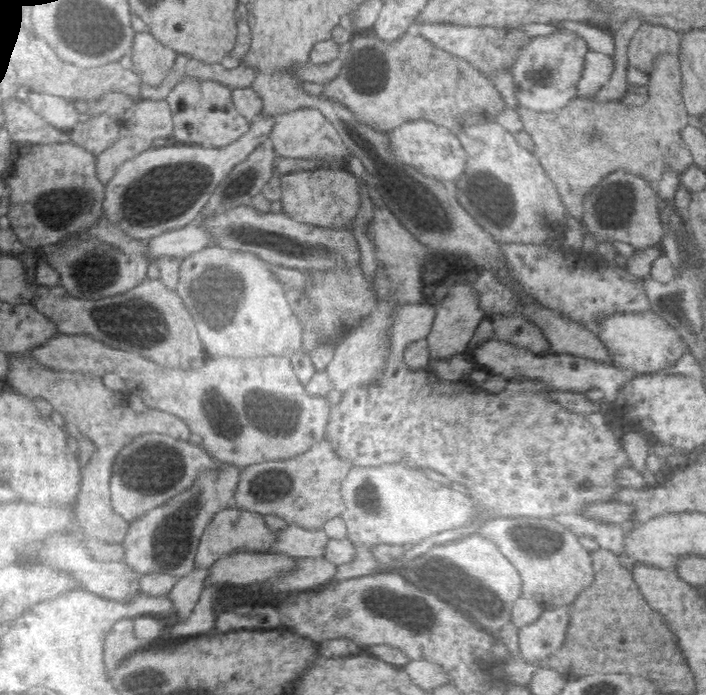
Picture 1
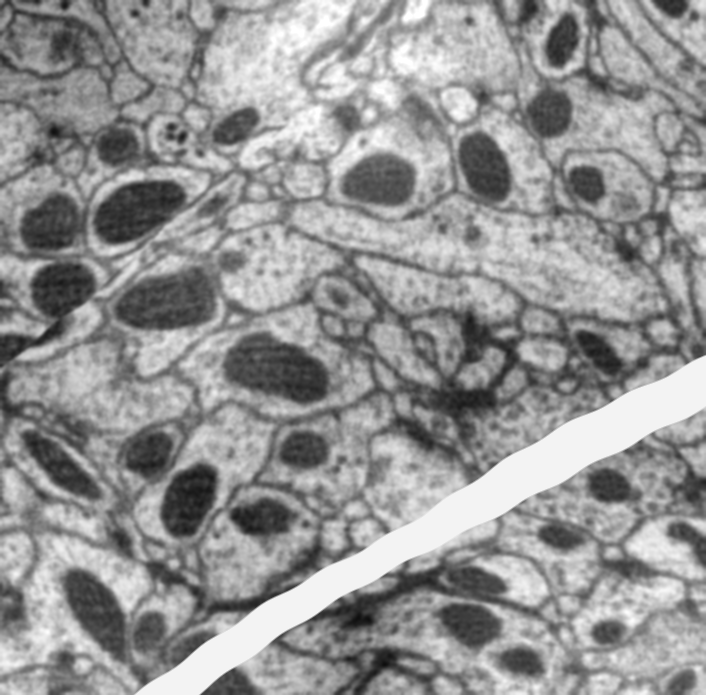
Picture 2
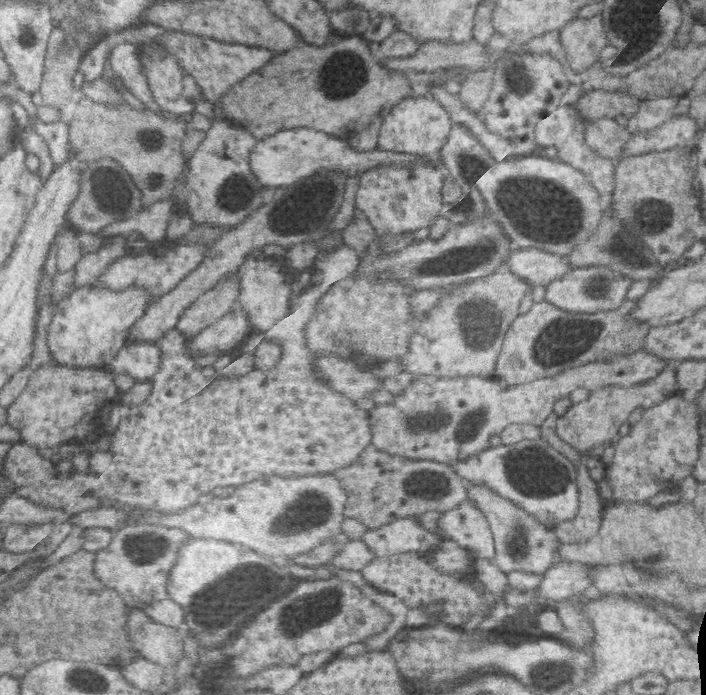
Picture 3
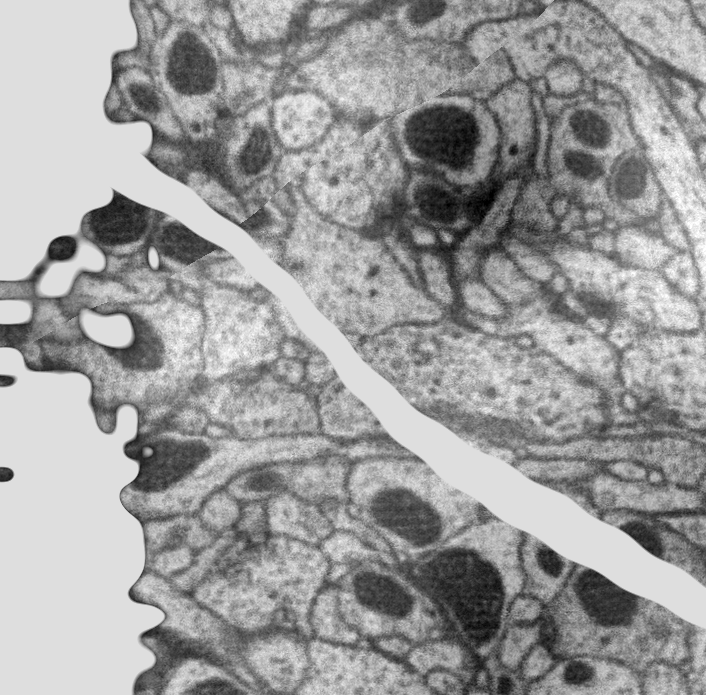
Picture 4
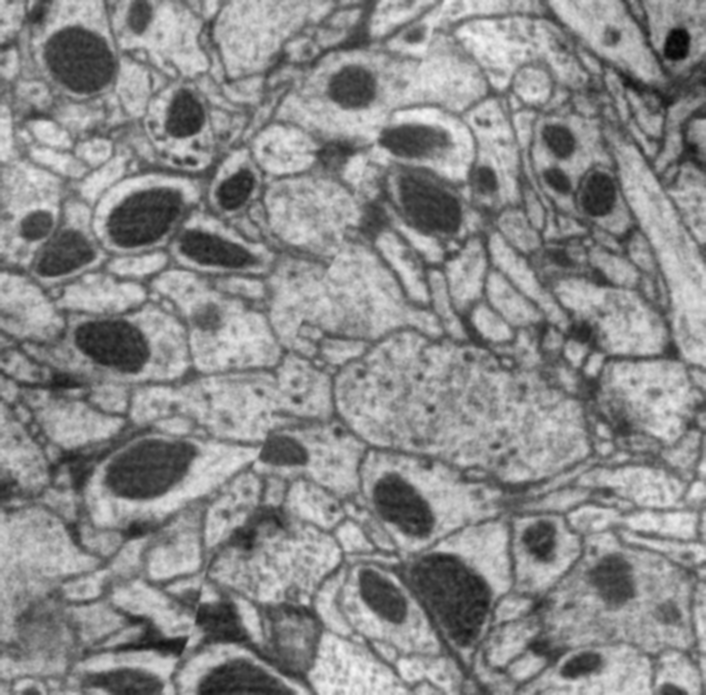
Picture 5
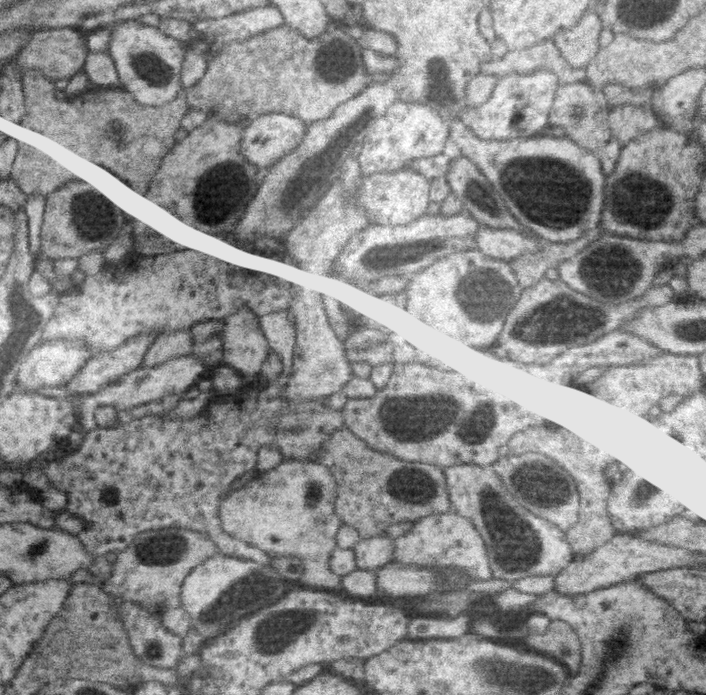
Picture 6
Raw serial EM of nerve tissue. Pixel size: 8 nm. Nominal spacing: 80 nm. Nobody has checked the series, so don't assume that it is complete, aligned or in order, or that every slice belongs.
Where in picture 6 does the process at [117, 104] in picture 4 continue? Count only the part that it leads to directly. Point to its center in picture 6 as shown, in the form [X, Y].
[625, 122]

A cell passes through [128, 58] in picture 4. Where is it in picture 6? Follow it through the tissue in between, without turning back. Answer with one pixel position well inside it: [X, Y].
[578, 45]

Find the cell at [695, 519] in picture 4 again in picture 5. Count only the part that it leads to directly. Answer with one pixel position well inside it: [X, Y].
[689, 554]

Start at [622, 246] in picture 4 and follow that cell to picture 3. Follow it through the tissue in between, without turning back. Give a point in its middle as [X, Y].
[83, 275]

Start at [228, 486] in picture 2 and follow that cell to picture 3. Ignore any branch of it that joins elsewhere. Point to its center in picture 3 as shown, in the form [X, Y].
[520, 542]

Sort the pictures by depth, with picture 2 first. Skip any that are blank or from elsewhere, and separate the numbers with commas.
2, 6, 1, 3, 5, 4

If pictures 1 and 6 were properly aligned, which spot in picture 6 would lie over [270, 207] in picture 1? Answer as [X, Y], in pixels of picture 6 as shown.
[438, 207]

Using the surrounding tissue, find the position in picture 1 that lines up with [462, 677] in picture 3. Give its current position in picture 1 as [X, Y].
[222, 681]

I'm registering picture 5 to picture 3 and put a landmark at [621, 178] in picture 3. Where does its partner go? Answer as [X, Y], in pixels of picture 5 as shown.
[76, 193]

